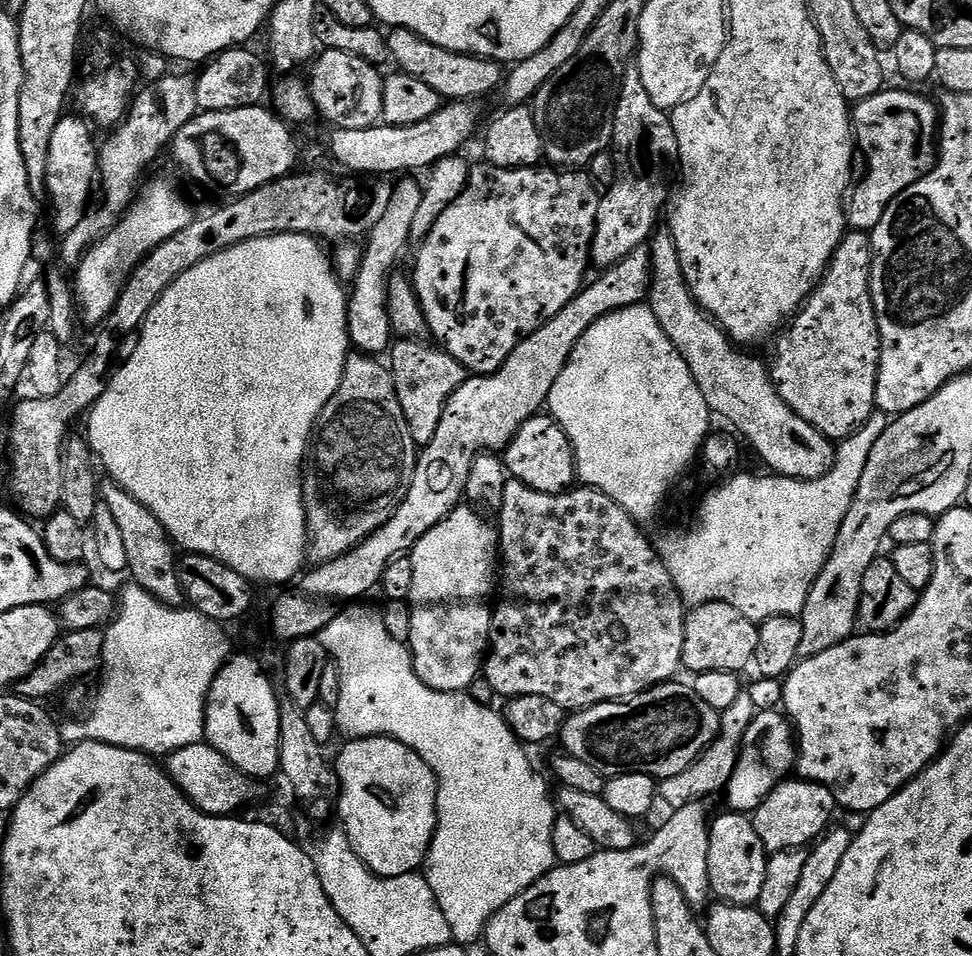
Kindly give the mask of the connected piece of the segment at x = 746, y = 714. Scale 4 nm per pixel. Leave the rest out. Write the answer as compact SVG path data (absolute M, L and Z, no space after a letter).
M741 690L738 699L728 709L720 713L720 732L712 739L712 744L682 774L674 774L674 778L659 781L658 796L672 807L680 810L683 804L691 800L700 800L703 796L712 796L715 792L723 793L734 774L734 766L740 757L740 747L746 738L746 730L750 730L750 722L754 722L757 710L754 698L750 698L747 690Z

